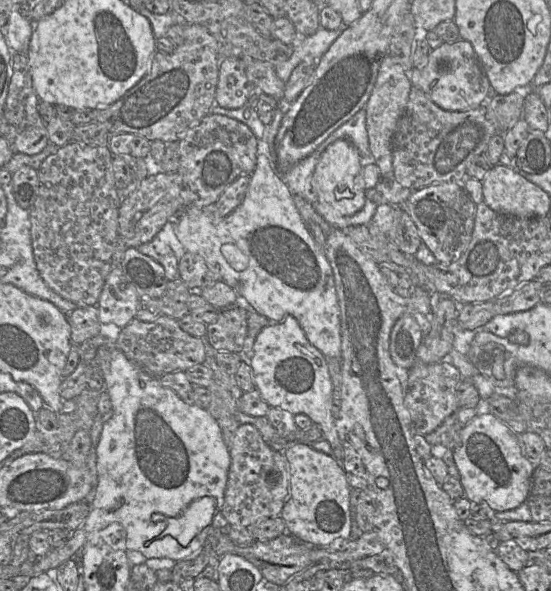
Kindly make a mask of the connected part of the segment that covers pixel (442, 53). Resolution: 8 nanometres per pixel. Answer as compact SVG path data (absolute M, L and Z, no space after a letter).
M458 39L453 43L443 42L430 51L428 63L422 69L412 69L409 73L412 87L422 90L437 106L447 111L467 111L484 105L492 94L491 85L470 42Z

